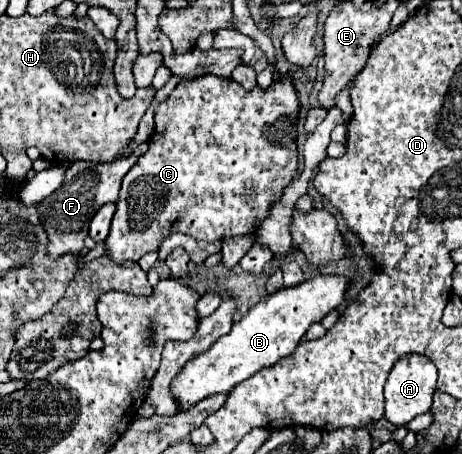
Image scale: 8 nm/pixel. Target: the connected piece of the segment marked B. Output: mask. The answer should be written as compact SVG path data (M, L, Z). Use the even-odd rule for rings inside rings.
M320 274L292 288L280 288L278 292L262 298L248 314L234 322L230 334L222 336L208 352L196 356L184 366L180 378L172 382L172 392L180 398L180 410L188 410L198 400L212 394L228 392L242 380L250 378L258 370L276 364L282 356L292 354L300 338L306 334L310 324L320 322L328 312L336 310L350 288L350 278L338 274Z

